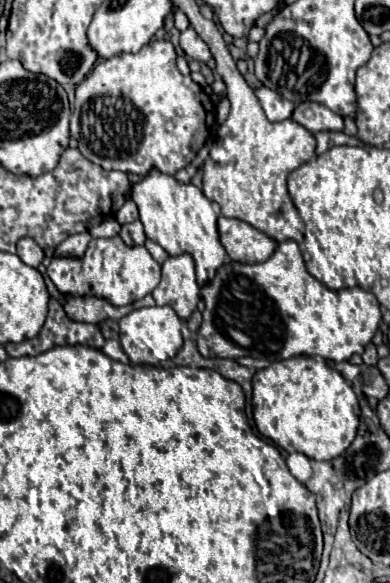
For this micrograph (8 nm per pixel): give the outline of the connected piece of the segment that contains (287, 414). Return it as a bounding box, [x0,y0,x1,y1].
[252,356,360,460]

